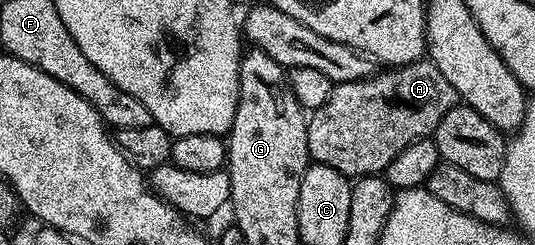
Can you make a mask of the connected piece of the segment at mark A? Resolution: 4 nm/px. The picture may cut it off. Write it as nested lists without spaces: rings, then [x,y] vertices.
[[[421,58],[412,64],[380,71],[367,80],[335,85],[330,98],[326,98],[326,102],[322,102],[322,106],[307,117],[308,154],[315,163],[330,166],[349,178],[383,173],[384,168],[390,166],[390,162],[394,162],[394,158],[398,158],[406,146],[410,146],[410,142],[431,137],[438,122],[442,122],[442,118],[446,118],[446,114],[458,103],[454,86],[446,82],[446,78],[442,78],[439,70],[427,59]]]

